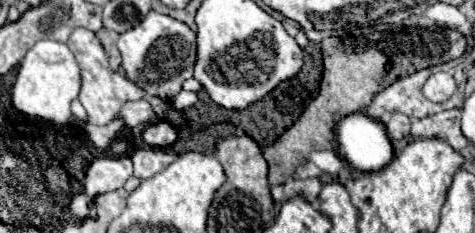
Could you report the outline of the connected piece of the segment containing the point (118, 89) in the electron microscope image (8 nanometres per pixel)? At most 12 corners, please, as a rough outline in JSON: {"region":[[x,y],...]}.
{"region":[[77,28],[67,46],[81,66],[87,124],[105,126],[145,90],[111,70],[95,32]]}

